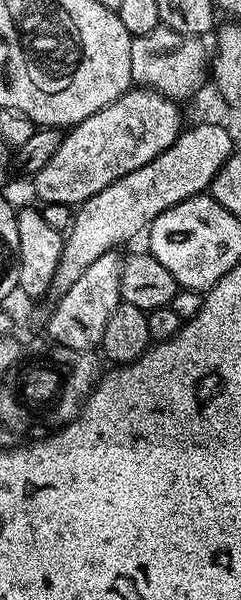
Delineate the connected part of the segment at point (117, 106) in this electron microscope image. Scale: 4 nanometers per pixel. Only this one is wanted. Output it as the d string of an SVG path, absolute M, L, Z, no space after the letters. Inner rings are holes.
M129 89L125 95L118 97L110 105L98 109L98 113L86 117L86 121L77 123L64 135L62 145L58 145L58 153L54 153L54 157L50 157L50 162L42 165L42 169L38 169L38 173L31 180L32 187L40 198L39 202L58 205L82 204L114 181L126 177L134 169L141 168L164 150L170 149L182 131L180 111L176 107L179 106L173 100L164 98L157 91Z

